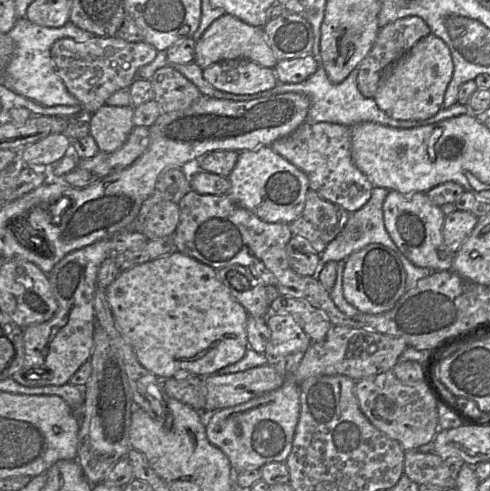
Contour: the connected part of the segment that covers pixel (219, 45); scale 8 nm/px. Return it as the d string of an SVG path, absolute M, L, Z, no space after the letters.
M226 13L216 19L196 42L194 63L206 69L217 62L230 59L248 59L267 68L275 68L278 63L263 27L249 25Z

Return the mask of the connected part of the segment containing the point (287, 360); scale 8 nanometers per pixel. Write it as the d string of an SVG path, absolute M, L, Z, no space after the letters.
M294 352L273 359L272 364L276 371L284 377L285 381L278 389L254 398L237 406L220 409L208 414L205 419L206 435L209 442L220 449L229 459L234 473L244 472L252 469L260 469L263 465L271 462L285 462L292 449L292 443L296 426L300 416L300 384L295 381L294 373L305 352Z

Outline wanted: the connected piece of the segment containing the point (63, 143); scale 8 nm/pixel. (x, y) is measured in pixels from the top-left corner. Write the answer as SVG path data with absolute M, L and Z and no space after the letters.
M52 134L26 146L19 153L25 166L53 166L73 147L73 141L65 134Z

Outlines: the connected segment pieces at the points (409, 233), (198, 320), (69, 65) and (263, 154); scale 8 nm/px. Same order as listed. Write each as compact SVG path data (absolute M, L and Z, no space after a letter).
M394 190L390 191L383 203L383 215L385 227L390 237L415 266L436 271L452 270L454 254L446 249L442 236L445 215L441 208L428 198L427 193L402 194Z
M179 251L120 272L106 288L106 296L116 325L134 349L140 364L160 380L174 377L178 370L210 376L240 361L249 348L247 310L219 280L216 269Z
M93 37L86 42L76 42L71 38L56 41L51 48L51 57L57 73L63 80L67 90L83 107L83 111L94 114L101 107L107 105L109 97L118 90L129 89L139 76L142 67L150 64L157 56L158 51L147 42L126 42L122 38Z
M271 146L240 152L227 178L230 182L229 196L261 220L290 224L302 216L306 193L310 189L308 178L304 172L273 151Z

